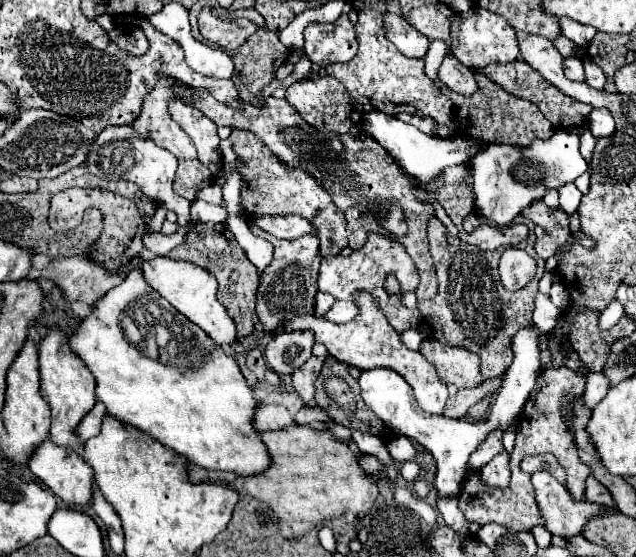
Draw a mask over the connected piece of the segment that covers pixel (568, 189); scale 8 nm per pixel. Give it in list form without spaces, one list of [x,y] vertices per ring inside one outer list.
[[[568,183],[568,185],[564,185],[562,189],[558,189],[558,193],[560,193],[560,209],[564,211],[564,213],[568,213],[568,215],[576,215],[576,209],[578,209],[578,205],[580,205],[580,197],[582,197],[582,193],[578,191],[578,187],[574,185],[574,183]]]

